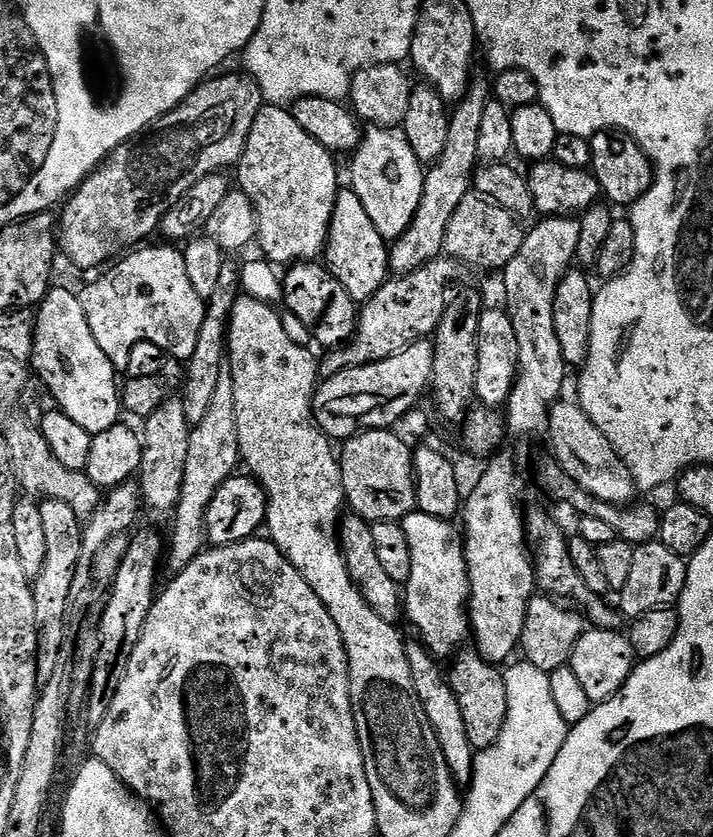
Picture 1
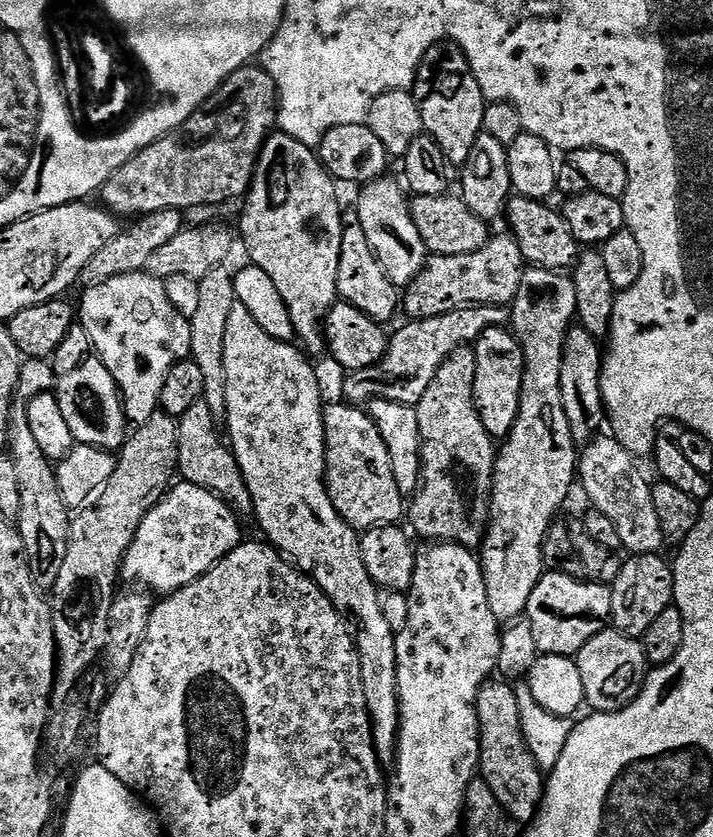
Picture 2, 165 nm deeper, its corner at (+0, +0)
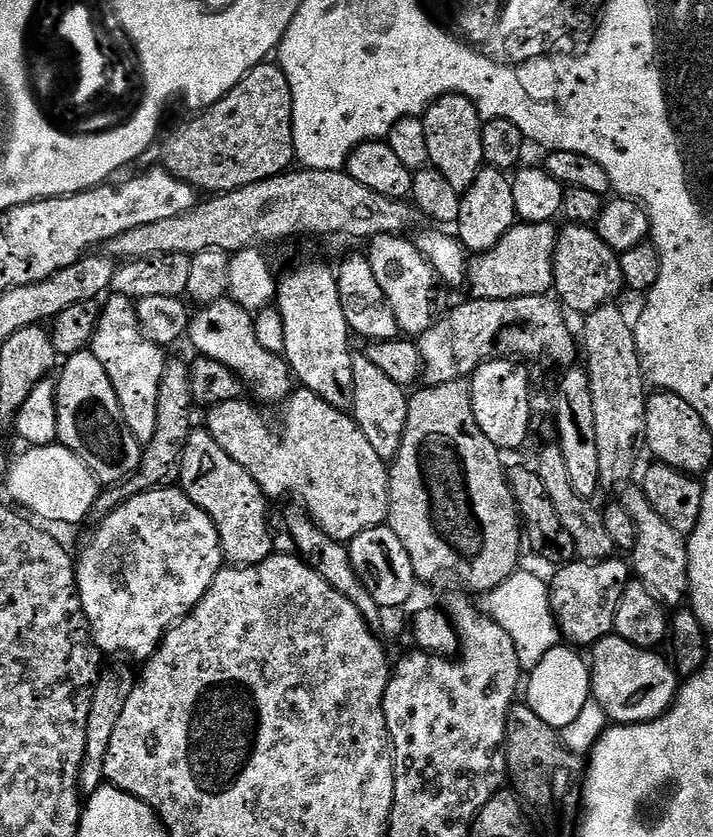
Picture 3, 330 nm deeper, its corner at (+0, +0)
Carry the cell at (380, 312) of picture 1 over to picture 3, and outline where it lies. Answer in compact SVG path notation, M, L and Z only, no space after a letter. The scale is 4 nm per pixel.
M517 222L509 232L490 250L473 255L468 260L466 288L469 288L473 300L505 300L506 298L526 298L527 296L546 296L553 291L552 274L556 237L558 228L555 223L525 224Z

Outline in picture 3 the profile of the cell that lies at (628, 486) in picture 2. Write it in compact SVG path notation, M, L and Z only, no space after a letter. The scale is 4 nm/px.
M639 487L631 488L618 500L626 508L630 518L634 518L638 528L636 544L630 553L631 571L635 579L646 585L661 604L672 610L679 609L688 595L688 541L658 515L658 510L650 506L643 490Z

